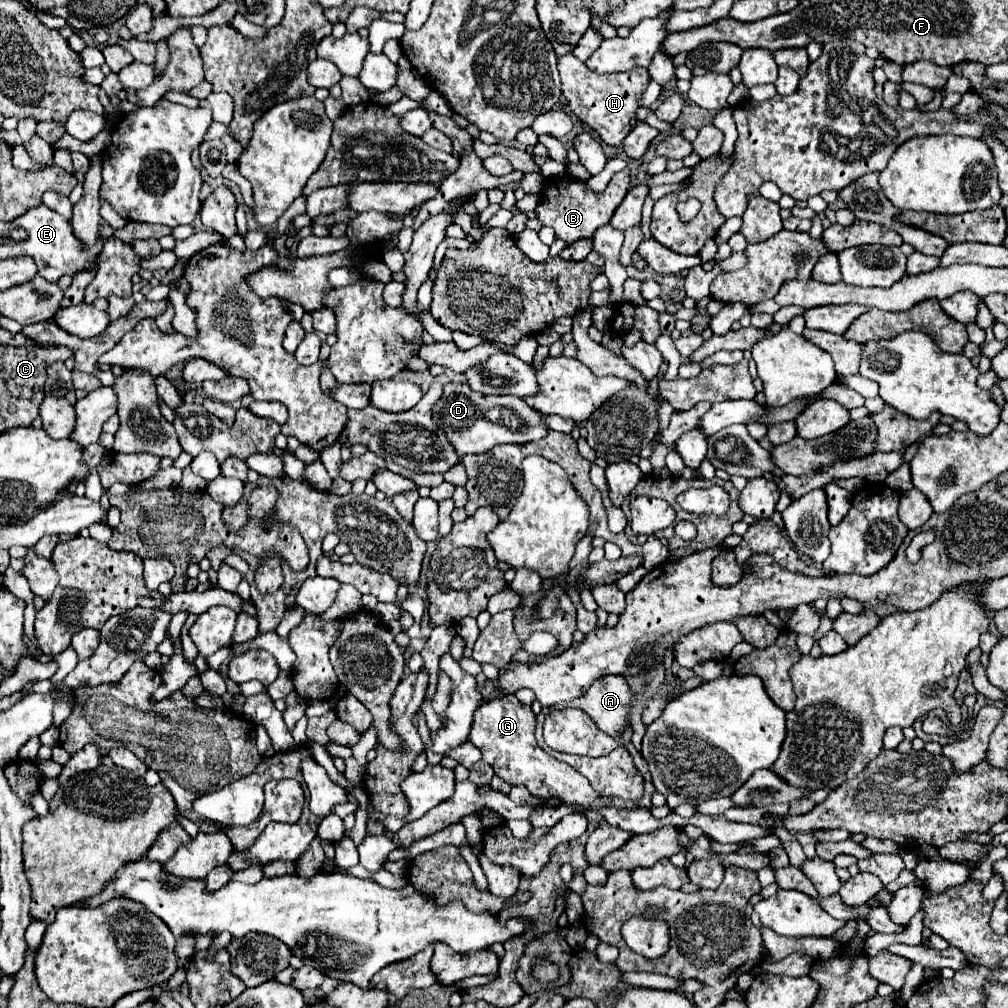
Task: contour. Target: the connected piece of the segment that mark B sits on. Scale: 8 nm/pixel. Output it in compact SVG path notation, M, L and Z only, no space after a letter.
M628 169L616 173L610 179L608 187L600 193L588 191L582 181L576 181L570 177L556 177L544 185L542 201L536 207L536 215L542 225L548 225L556 231L558 239L564 239L566 243L574 243L578 239L592 237L598 227L610 223L616 207L622 203L628 189L630 189L630 171Z

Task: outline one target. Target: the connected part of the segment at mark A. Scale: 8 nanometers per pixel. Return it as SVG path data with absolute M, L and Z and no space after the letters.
M606 675L596 679L592 687L578 699L562 703L562 707L576 707L588 713L596 725L608 735L622 735L630 725L634 693L622 675Z

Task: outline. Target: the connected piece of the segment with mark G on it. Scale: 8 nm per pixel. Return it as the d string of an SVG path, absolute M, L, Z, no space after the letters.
M506 695L502 699L488 701L478 709L478 715L474 715L474 727L470 731L470 743L474 743L482 751L482 761L492 765L498 777L502 777L510 785L526 785L534 797L558 797L566 805L576 801L574 805L580 807L610 807L612 799L598 795L584 775L580 775L568 763L550 757L544 749L538 747L534 729L534 711L528 705L522 705L516 695Z

